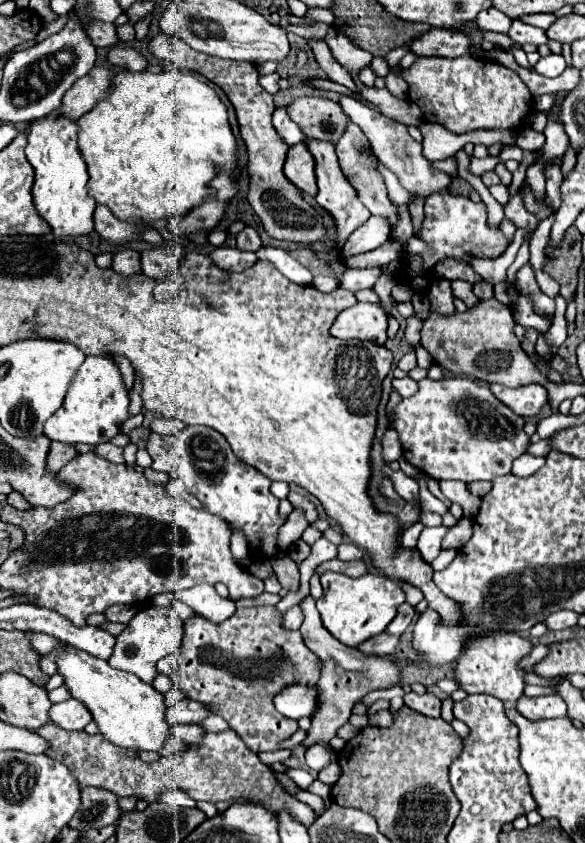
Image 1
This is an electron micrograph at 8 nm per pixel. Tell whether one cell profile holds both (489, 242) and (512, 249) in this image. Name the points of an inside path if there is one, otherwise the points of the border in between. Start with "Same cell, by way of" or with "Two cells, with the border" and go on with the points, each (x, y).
Two cells, with the border (468, 261), (470, 259), (470, 256), (478, 257), (480, 259), (497, 259), (506, 251), (507, 247), (509, 246), (509, 243)

